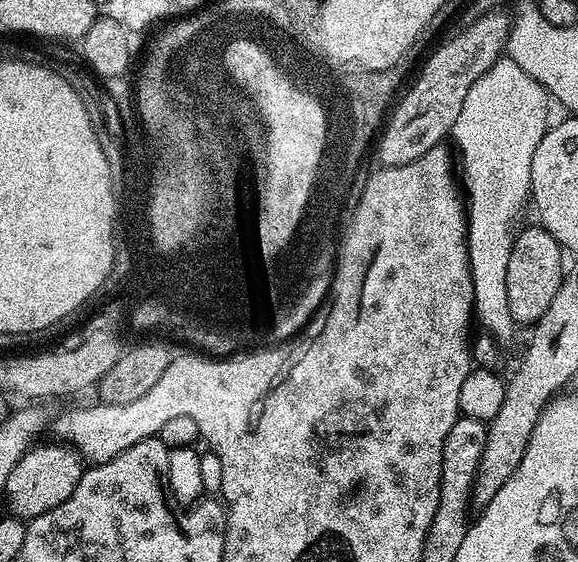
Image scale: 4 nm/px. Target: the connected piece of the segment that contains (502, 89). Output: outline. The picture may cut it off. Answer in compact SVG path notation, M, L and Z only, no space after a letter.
M496 60L467 90L463 110L451 133L457 143L459 176L467 197L469 269L473 275L476 319L494 341L509 340L515 331L507 302L507 258L515 235L513 223L531 196L531 162L539 142L550 127L551 97L541 83L515 61Z

